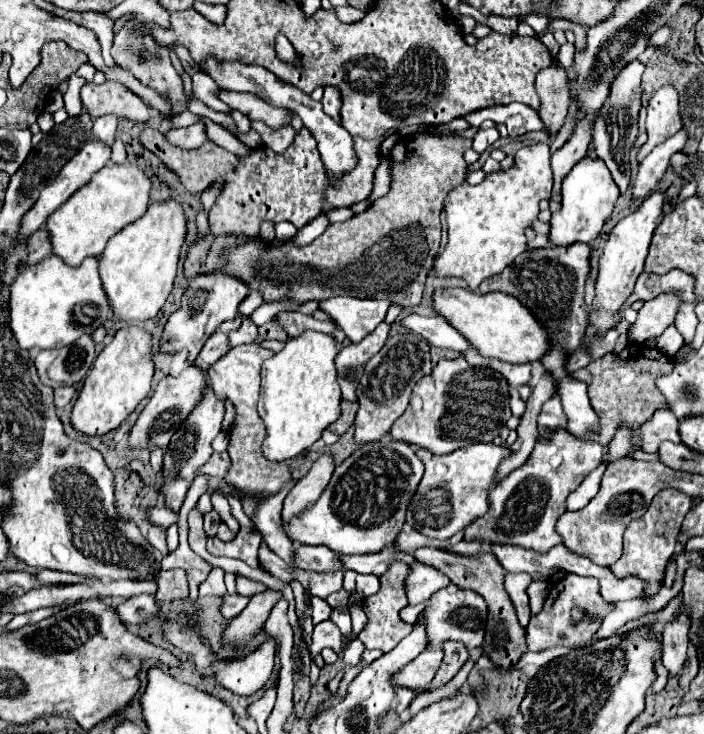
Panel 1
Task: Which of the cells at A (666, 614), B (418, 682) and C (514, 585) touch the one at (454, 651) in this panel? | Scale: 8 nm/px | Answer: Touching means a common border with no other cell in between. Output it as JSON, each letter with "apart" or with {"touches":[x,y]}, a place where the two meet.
{"A":"apart","B":{"touches":[438,668]},"C":"apart"}

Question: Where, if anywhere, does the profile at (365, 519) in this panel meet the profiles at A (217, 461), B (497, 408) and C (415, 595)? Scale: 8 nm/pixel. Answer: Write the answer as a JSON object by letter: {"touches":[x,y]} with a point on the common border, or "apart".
{"A":"apart","B":{"touches":[406,441]},"C":"apart"}

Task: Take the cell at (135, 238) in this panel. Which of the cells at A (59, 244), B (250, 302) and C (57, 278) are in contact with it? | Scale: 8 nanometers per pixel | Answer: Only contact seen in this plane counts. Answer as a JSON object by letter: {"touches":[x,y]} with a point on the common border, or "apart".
{"A":{"touches":[123,227]},"B":"apart","C":{"touches":[104,288]}}

